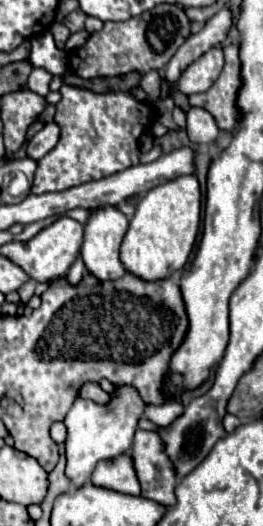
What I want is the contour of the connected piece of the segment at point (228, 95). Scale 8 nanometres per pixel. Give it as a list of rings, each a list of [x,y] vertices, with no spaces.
[[[226,46],[224,48],[224,70],[220,78],[212,84],[210,90],[202,94],[188,96],[190,106],[206,108],[220,130],[234,130],[238,124],[238,108],[236,108],[236,92],[240,88],[240,58],[238,58],[238,46]]]

